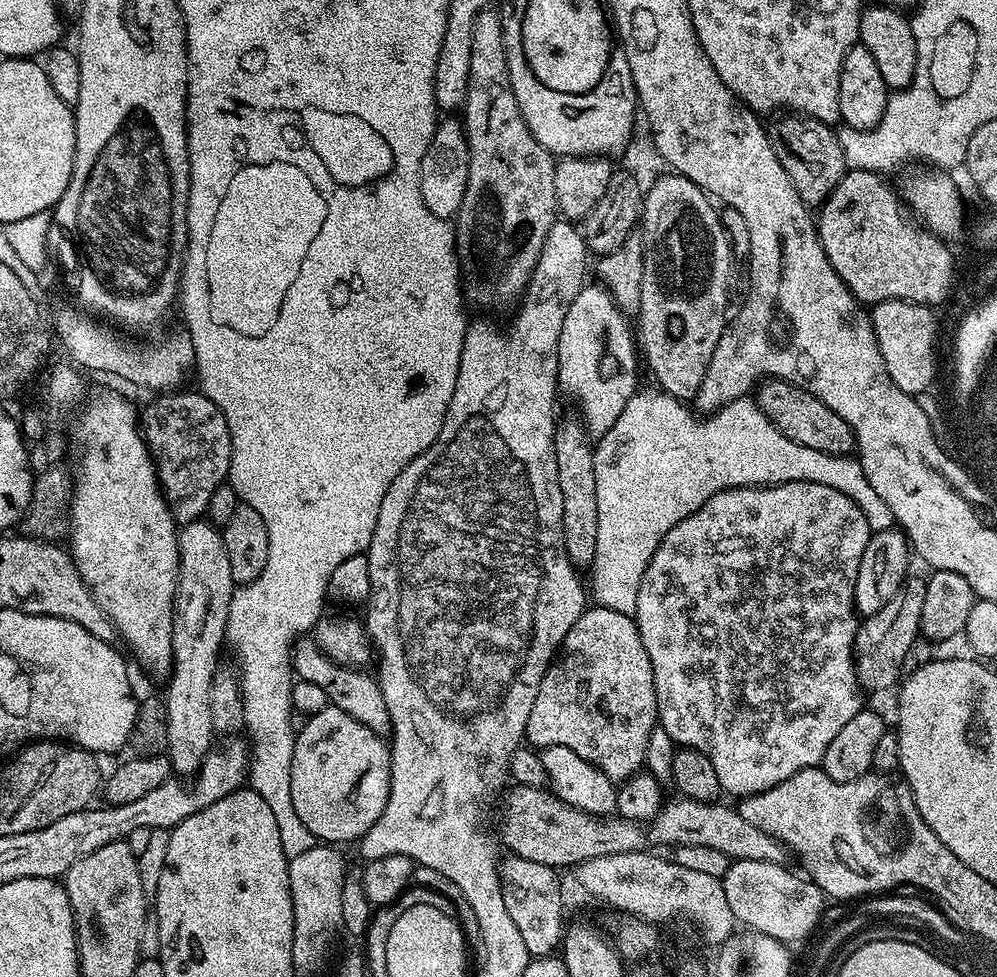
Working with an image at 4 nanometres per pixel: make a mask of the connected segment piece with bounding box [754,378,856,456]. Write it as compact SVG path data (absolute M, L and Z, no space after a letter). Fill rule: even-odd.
M768 378L755 389L754 399L763 412L776 424L786 438L798 442L802 446L810 446L810 450L822 450L826 454L847 456L856 447L856 439L852 427L830 406L826 406L814 394L802 390L785 380ZM761 387L761 388L760 388ZM760 388L760 389L759 389Z

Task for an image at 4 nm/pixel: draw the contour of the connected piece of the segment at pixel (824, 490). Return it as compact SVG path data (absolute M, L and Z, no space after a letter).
M818 482L765 484L751 488L727 488L718 494L714 494L694 514L690 514L685 520L675 524L666 534L666 538L662 538L662 542L658 546L654 558L650 558L650 562L646 568L646 574L642 578L642 586L638 590L638 606L636 607L634 619L636 628L639 630L640 637L642 638L642 646L646 646L646 654L650 654L650 666L654 670L658 724L659 727L666 730L666 734L670 734L670 738L675 740L680 748L693 748L702 754L706 754L706 758L710 758L710 763L714 765L714 771L718 773L720 787L727 795L729 792L730 795L736 796L735 798L753 796L759 792L770 790L782 782L786 782L786 778L798 774L803 768L817 767L823 761L824 755L826 754L826 746L830 746L830 742L834 742L838 730L842 730L842 726L846 726L846 722L850 722L850 718L854 718L854 714L858 714L865 707L864 700L860 697L862 695L860 681L856 679L855 654L858 613L856 610L856 599L854 598L854 588L856 586L856 579L858 578L858 566L862 562L862 550L866 550L869 535L870 529L866 518L862 514L862 510L853 500L846 498L846 494L834 490L831 486L820 486Z

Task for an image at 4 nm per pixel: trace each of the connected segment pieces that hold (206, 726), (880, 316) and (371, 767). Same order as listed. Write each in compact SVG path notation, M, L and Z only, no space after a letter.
M201 518L183 525L179 529L180 573L176 583L176 611L172 614L174 630L172 631L172 671L168 684L169 728L167 758L171 771L180 778L191 778L202 766L202 762L213 751L212 739L217 735L214 721L210 718L210 685L214 682L216 669L221 667L220 651L225 651L230 618L230 598L232 591L238 587L236 579L230 574L230 554L226 554L226 542L223 531L217 525Z
M883 300L871 305L872 329L878 342L878 350L882 354L882 362L886 362L886 370L898 386L898 390L919 394L932 388L932 379L936 376L936 316L927 304L915 304L909 300Z
M331 706L307 717L303 723L294 742L294 762L290 762L290 802L294 802L298 818L302 818L306 830L310 830L317 841L332 846L344 846L347 840L359 841L370 826L378 822L382 810L386 810L392 773L389 745L385 737L374 734L374 730L358 722L358 718L350 718L350 714Z

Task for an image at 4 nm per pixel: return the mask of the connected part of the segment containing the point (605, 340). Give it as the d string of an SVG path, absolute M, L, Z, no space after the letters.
M596 282L585 283L584 288L570 302L570 310L566 310L566 318L562 321L562 335L558 337L558 382L559 391L564 392L580 407L578 413L582 427L589 437L599 438L618 422L622 410L626 410L626 402L637 392L636 379L642 372L642 360L638 355L638 340L634 328L628 325L629 317L620 311L607 288Z

